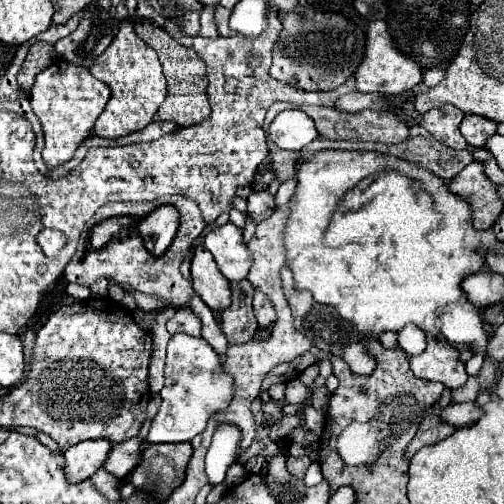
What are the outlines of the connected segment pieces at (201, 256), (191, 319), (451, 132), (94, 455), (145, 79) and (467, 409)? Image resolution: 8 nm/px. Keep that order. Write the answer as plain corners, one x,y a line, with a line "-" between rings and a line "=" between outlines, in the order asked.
200,244
194,250
192,258
192,284
196,294
214,310
226,310
230,306
230,282
216,268
212,254
=
178,308
176,314
168,320
168,332
176,334
176,332
186,332
190,336
200,336
200,328
202,322
194,316
194,312
190,308
=
444,104
444,106
438,106
438,108
432,108
428,110
424,116
422,116
422,126
442,144
454,148
454,150
464,150
468,148
464,136
460,134
458,126
464,118
464,112
454,108
452,104
=
108,438
86,440
64,450
68,482
80,482
90,478
106,462
110,450
112,450
112,442
=
128,20
120,24
118,36
112,40
106,52
96,58
96,62
90,66
90,72
104,84
108,84
112,90
110,102
94,124
94,134
102,138
120,138
146,128
168,94
166,78
162,74
162,66
156,52
142,38
136,36
134,26
=
462,402
462,404
450,404
442,410
442,420
450,422
452,426
470,426
474,424
482,414
482,408
476,402

